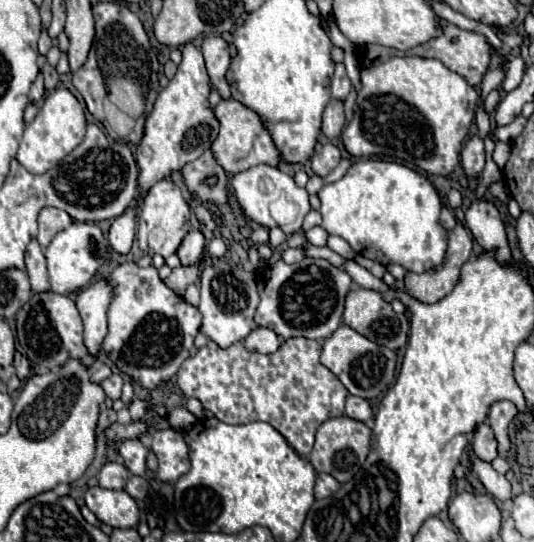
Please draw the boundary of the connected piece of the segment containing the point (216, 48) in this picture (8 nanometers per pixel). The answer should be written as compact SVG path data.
M205 36L203 44L201 44L201 52L205 56L205 64L207 64L207 72L209 72L213 88L217 88L221 98L229 100L231 90L229 90L229 84L225 80L225 74L227 74L229 64L231 64L229 44L221 36Z

